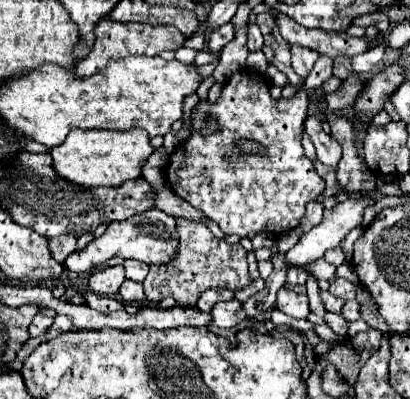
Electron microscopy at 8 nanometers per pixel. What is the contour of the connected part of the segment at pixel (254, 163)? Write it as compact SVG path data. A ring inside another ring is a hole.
M239 70L235 72L225 84L219 100L215 104L211 102L199 102L197 108L191 114L191 126L193 134L177 146L177 150L171 154L171 162L167 166L167 186L173 194L201 210L209 220L217 222L219 228L225 234L237 234L245 238L249 232L263 232L269 236L283 236L299 226L307 202L321 196L325 190L323 178L317 174L313 162L305 156L301 146L301 136L305 132L303 122L307 120L307 106L309 98L307 94L295 94L293 98L279 98L273 100L269 94L269 84L263 78L263 74L253 70ZM215 116L219 120L221 130L213 134L199 134L205 126L205 118ZM239 140L251 140L263 146L259 154L243 154L237 146Z

